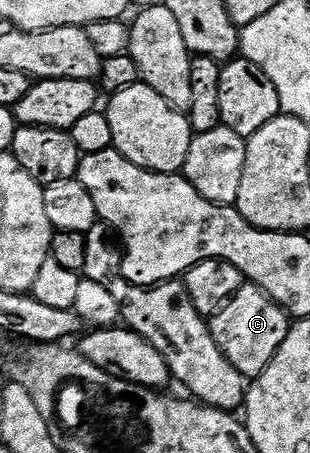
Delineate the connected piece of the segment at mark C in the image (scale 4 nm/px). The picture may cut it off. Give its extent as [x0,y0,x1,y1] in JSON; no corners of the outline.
[208,282,292,381]

